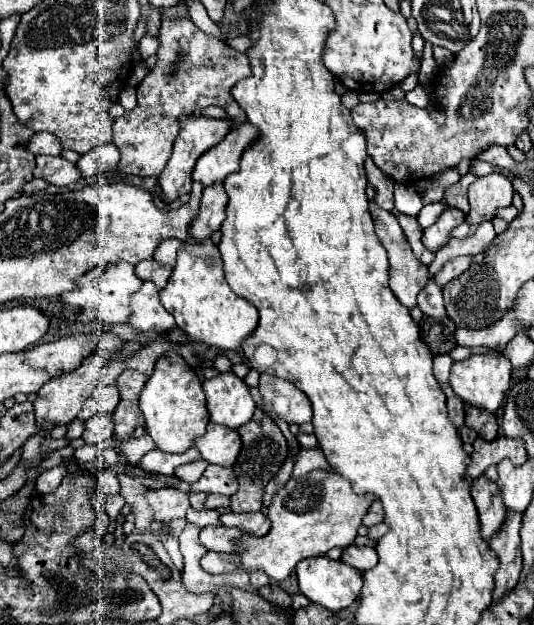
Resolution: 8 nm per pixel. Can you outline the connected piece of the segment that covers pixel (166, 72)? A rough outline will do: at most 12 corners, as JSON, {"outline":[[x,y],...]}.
{"outline":[[163,20],[137,106],[113,122],[123,174],[159,178],[177,118],[251,74],[247,54]]}

